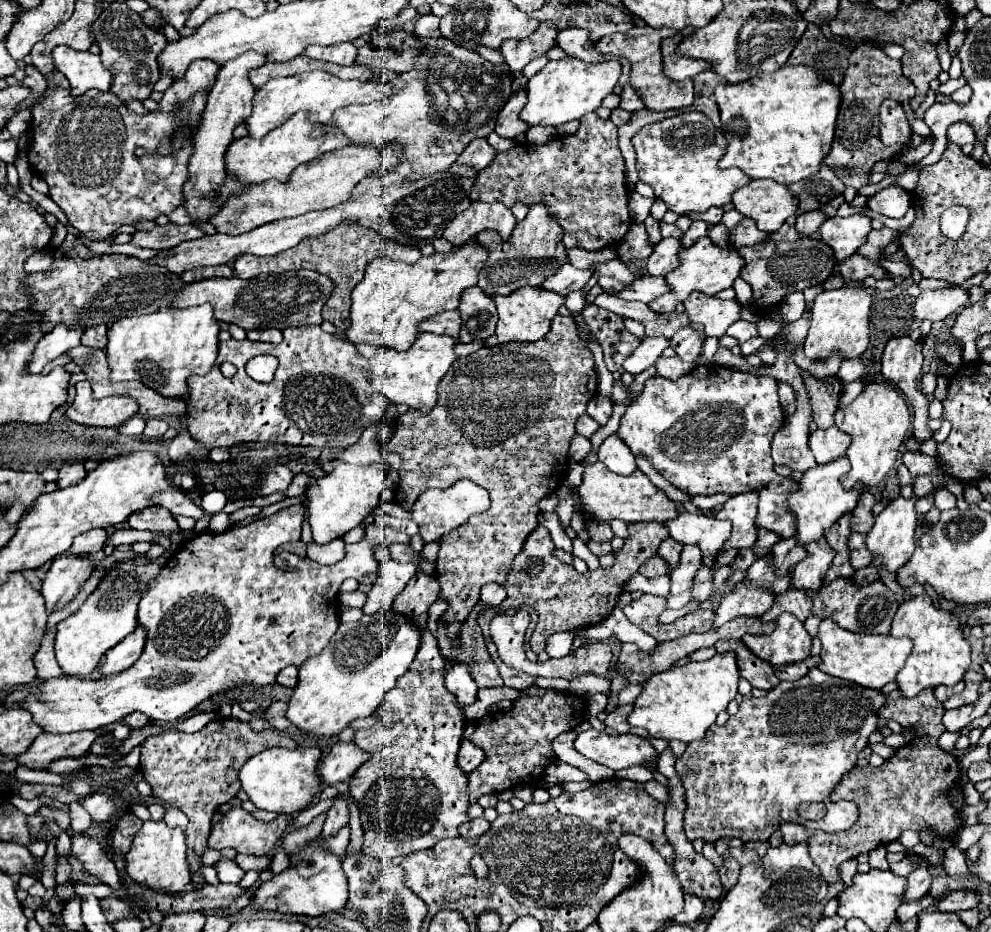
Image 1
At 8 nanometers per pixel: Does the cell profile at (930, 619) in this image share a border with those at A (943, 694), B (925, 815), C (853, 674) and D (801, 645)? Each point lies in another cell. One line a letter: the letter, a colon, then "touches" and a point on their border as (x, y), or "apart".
A: touches (948, 685)
B: touches (914, 695)
C: touches (902, 667)
D: apart

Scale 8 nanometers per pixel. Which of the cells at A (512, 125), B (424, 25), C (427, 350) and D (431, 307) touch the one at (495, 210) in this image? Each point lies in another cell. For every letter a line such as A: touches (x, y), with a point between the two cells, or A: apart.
A: apart
B: apart
C: apart
D: touches (463, 244)

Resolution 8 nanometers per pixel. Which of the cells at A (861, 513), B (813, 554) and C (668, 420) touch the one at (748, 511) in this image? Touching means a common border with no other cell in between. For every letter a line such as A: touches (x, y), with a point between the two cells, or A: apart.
A: apart
B: apart
C: touches (757, 503)

